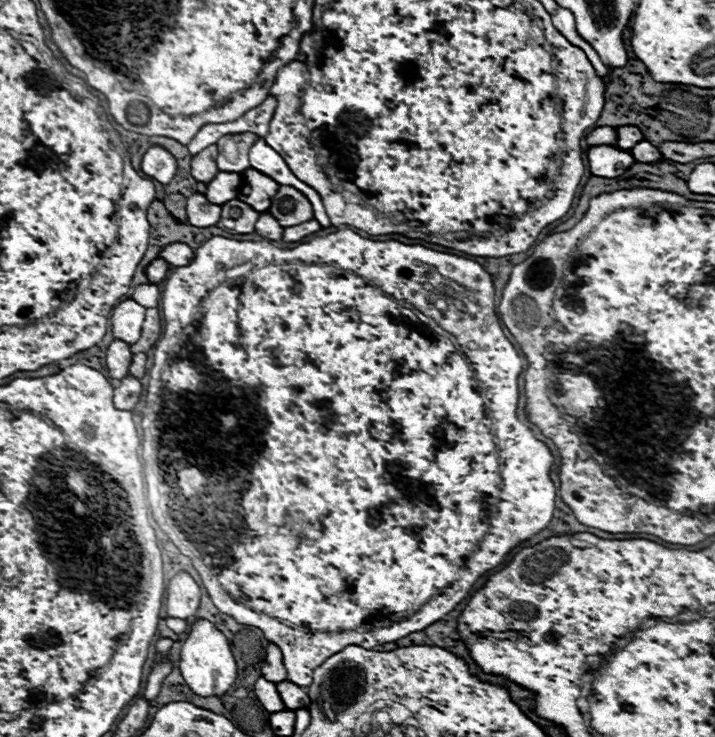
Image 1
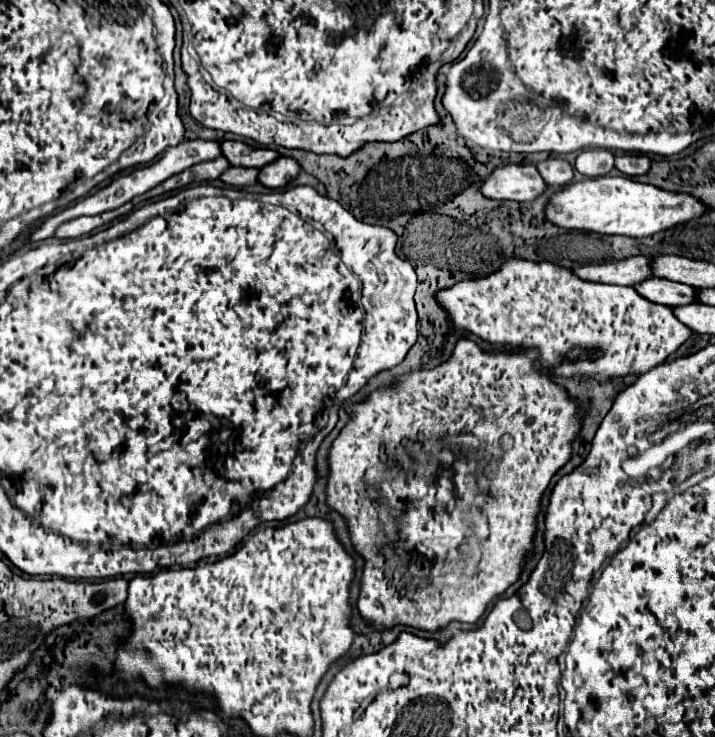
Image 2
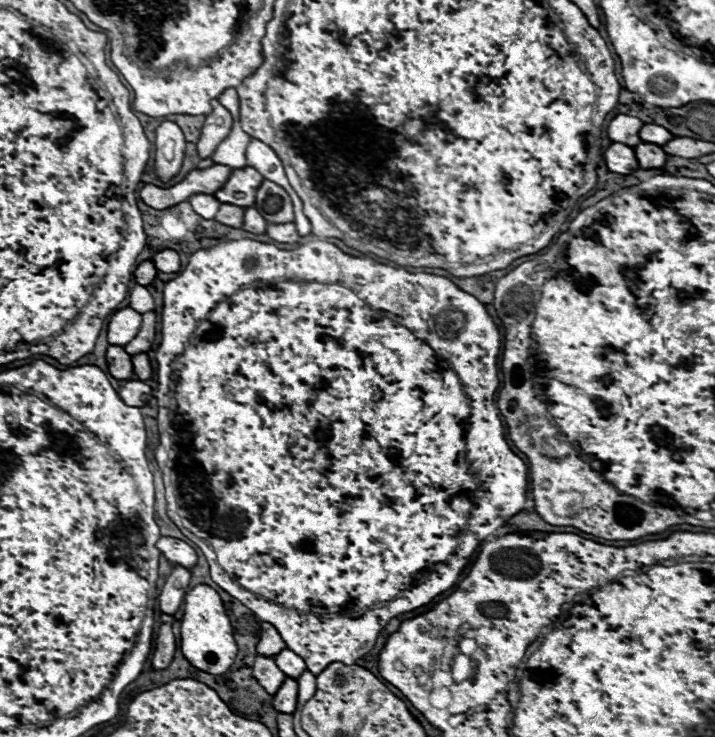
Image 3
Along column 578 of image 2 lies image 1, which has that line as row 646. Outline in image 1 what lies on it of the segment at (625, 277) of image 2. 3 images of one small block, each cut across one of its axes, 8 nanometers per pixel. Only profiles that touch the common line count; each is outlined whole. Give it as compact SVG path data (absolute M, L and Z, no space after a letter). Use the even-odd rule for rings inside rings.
M272 642L266 648L266 658L264 658L264 664L262 664L262 676L268 678L270 682L282 682L282 680L286 680L286 668L284 668L282 652Z

